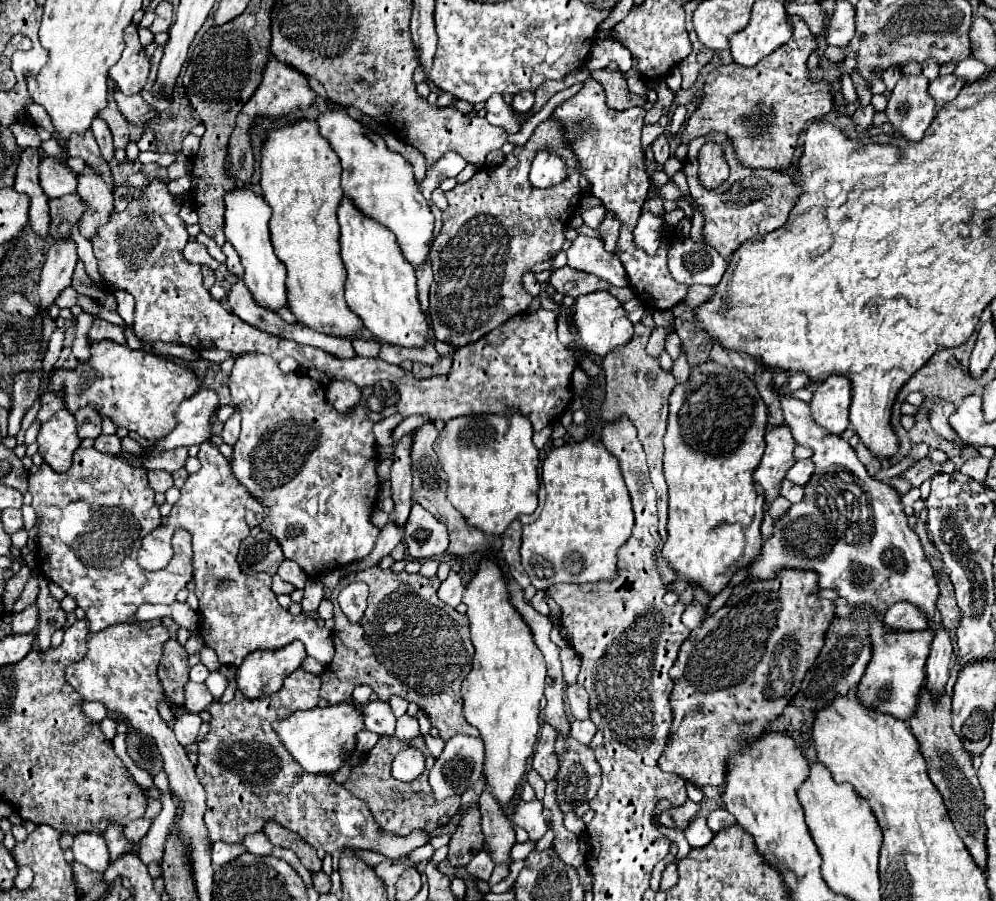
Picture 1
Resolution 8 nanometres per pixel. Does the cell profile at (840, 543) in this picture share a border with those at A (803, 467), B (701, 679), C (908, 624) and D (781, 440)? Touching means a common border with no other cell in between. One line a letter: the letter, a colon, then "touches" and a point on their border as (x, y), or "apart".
A: touches (813, 471)
B: touches (782, 568)
C: touches (914, 605)
D: touches (790, 432)

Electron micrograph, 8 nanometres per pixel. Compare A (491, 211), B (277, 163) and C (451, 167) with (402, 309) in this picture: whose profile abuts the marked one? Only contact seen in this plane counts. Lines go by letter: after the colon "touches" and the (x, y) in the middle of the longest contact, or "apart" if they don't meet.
A: touches (428, 325)
B: touches (344, 266)
C: apart

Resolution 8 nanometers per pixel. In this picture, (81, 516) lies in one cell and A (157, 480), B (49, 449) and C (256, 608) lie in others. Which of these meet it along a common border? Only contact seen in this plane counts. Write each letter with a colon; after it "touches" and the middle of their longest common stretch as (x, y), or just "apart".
A: touches (149, 484)
B: touches (66, 470)
C: touches (191, 547)

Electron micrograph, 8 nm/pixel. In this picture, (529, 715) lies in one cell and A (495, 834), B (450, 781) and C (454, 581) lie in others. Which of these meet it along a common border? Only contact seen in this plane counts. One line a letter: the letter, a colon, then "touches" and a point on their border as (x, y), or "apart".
A: touches (494, 797)
B: touches (484, 755)
C: touches (463, 592)

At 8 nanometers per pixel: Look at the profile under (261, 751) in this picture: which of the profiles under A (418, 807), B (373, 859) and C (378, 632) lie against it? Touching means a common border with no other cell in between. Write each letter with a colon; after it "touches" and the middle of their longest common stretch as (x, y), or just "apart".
A: touches (375, 819)
B: touches (373, 852)
C: touches (320, 687)

